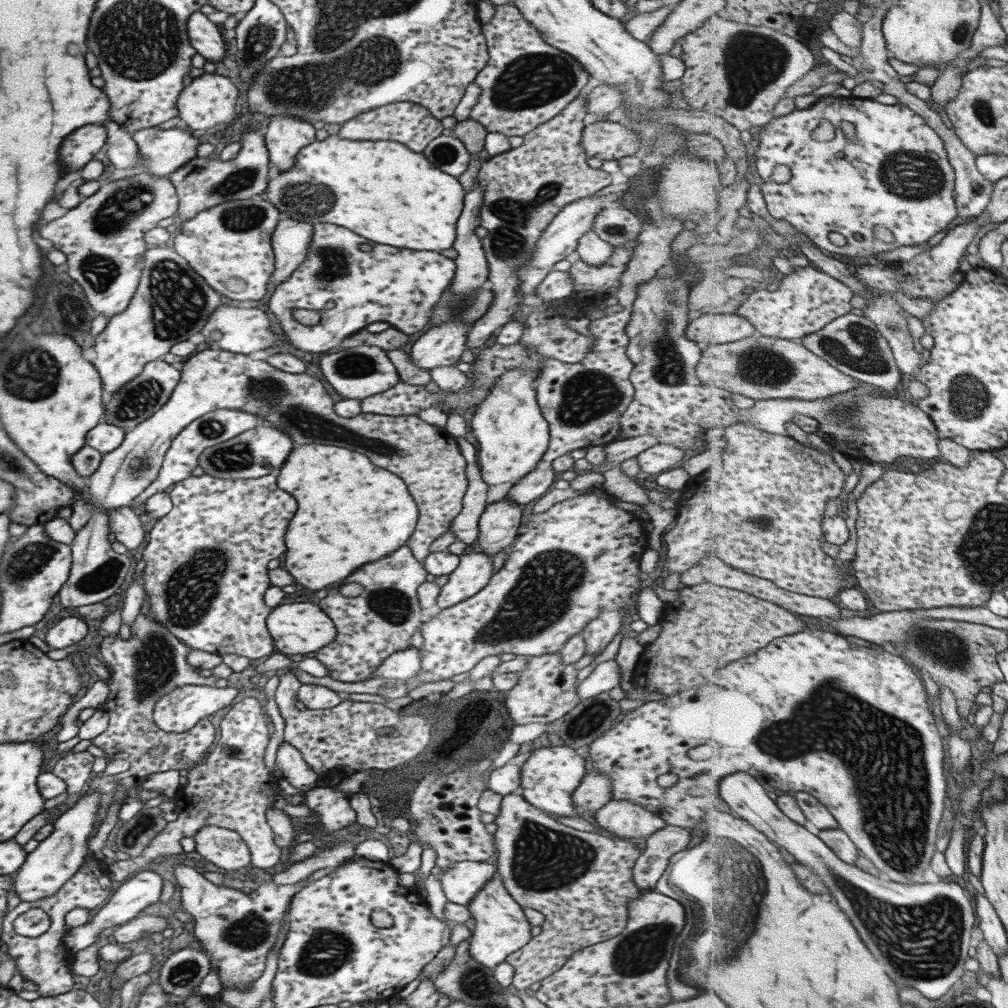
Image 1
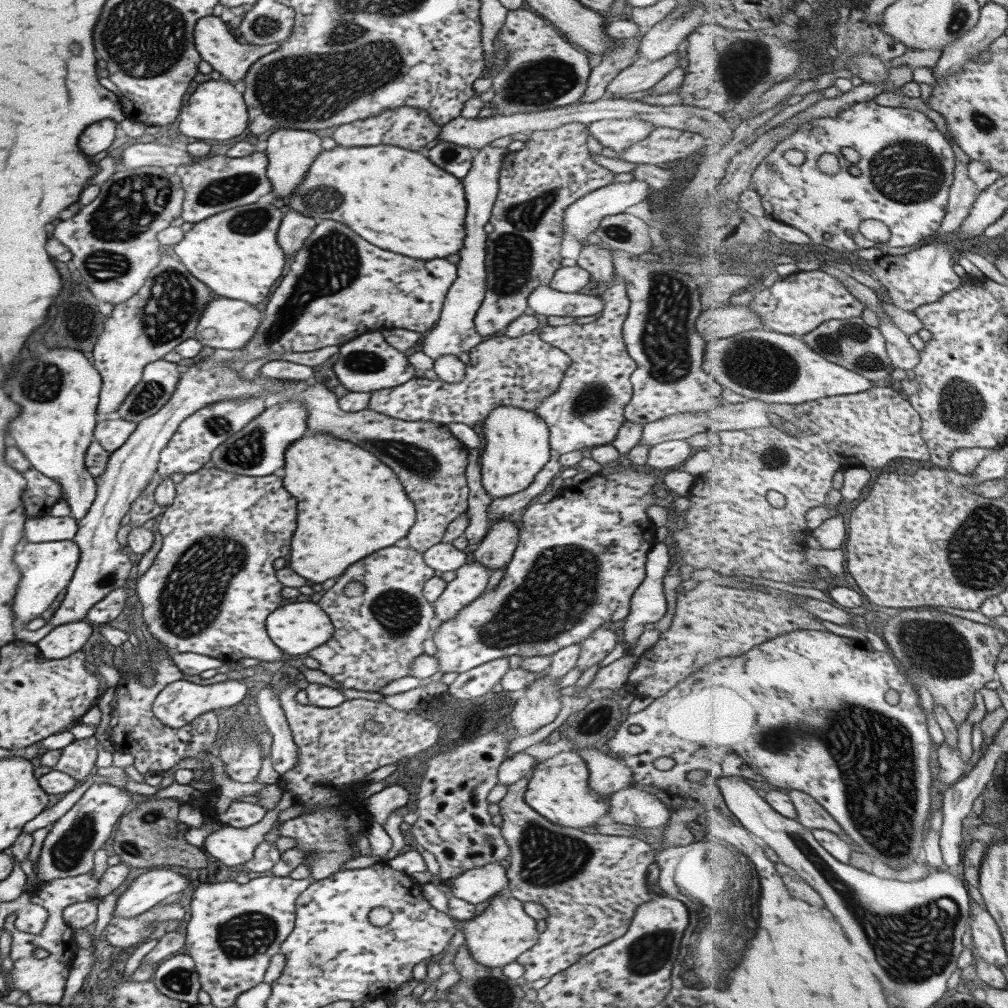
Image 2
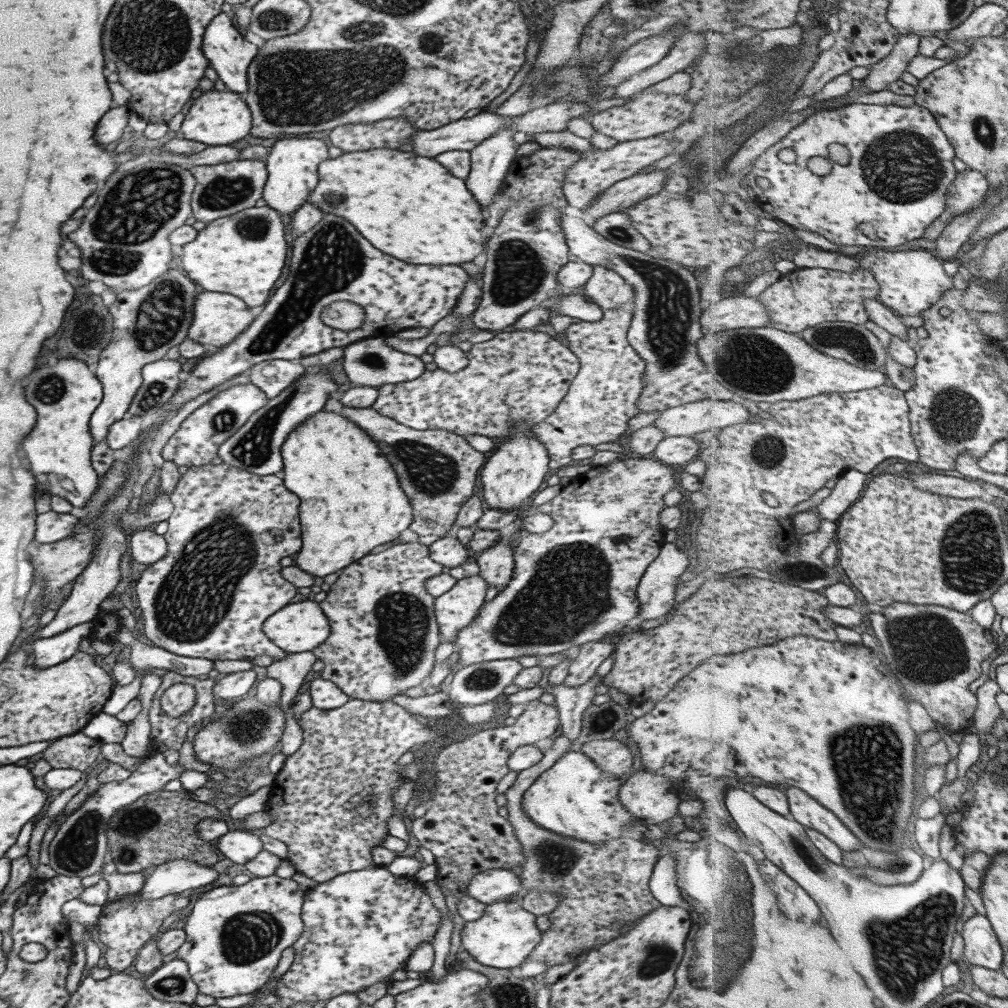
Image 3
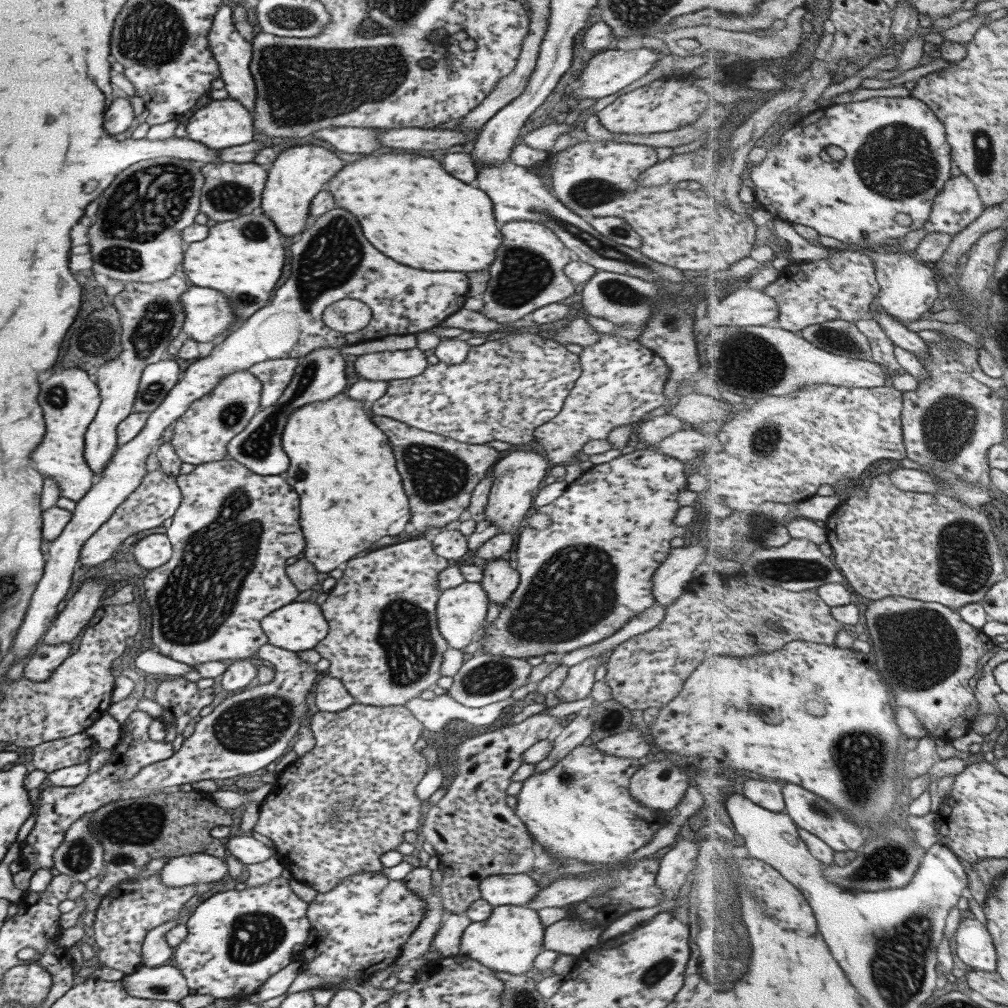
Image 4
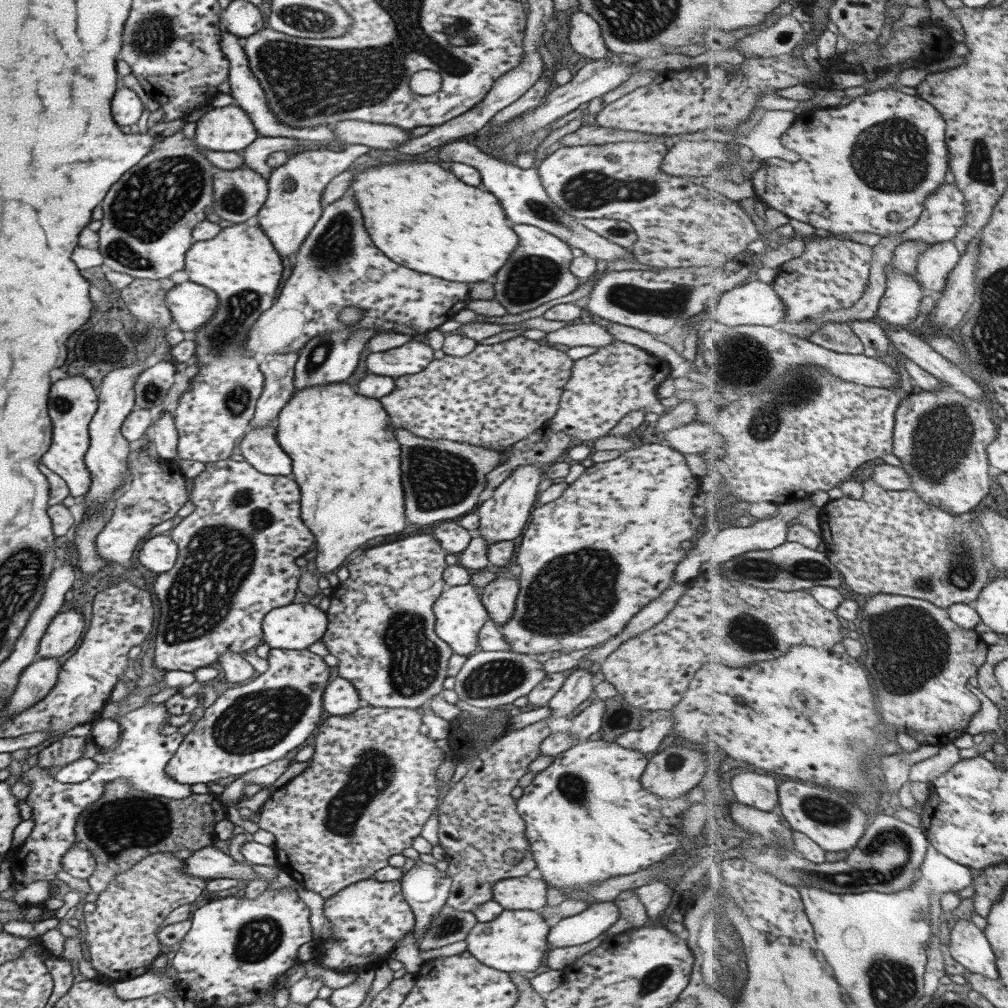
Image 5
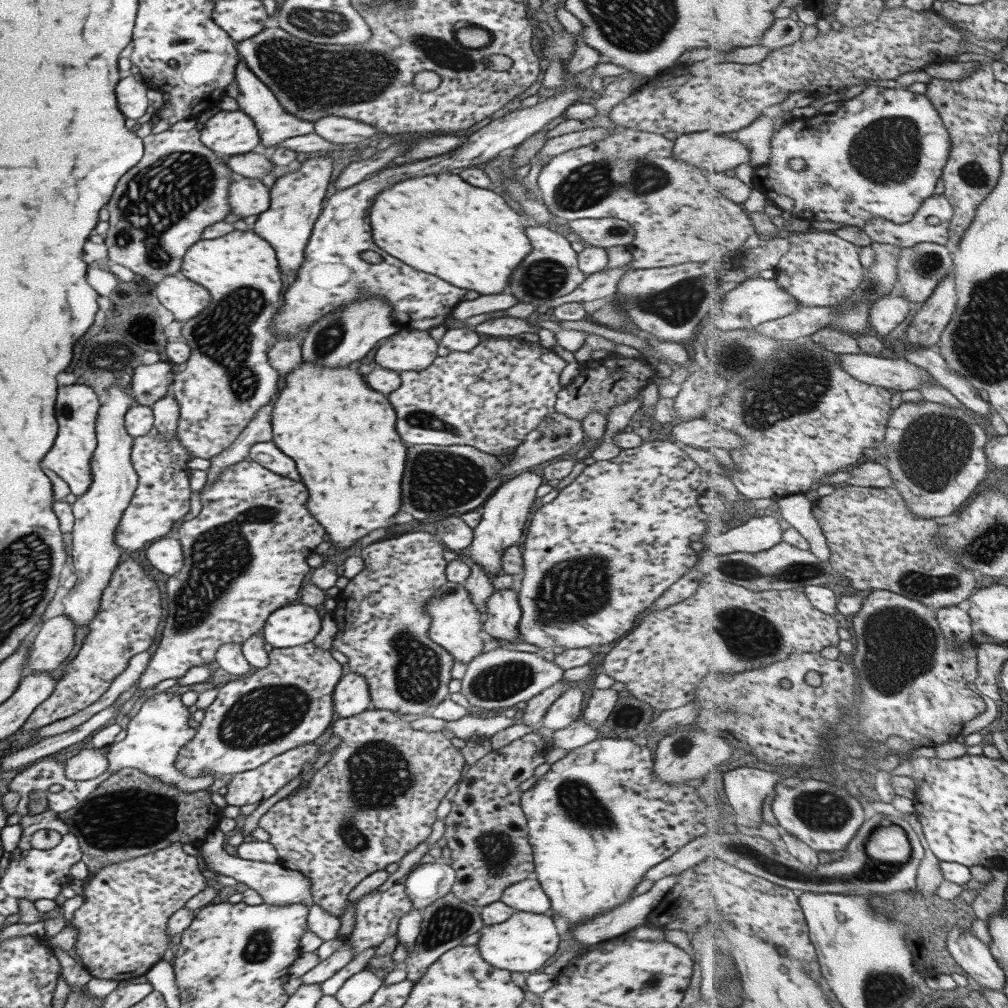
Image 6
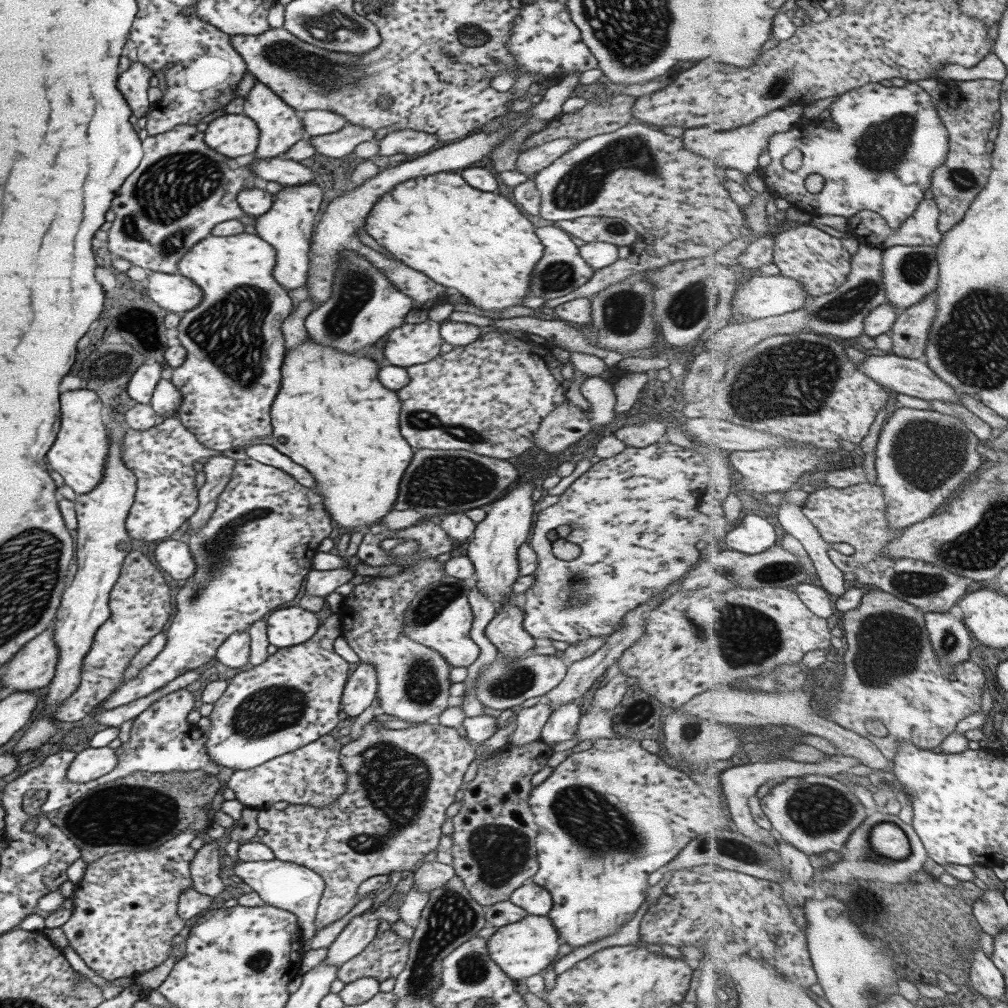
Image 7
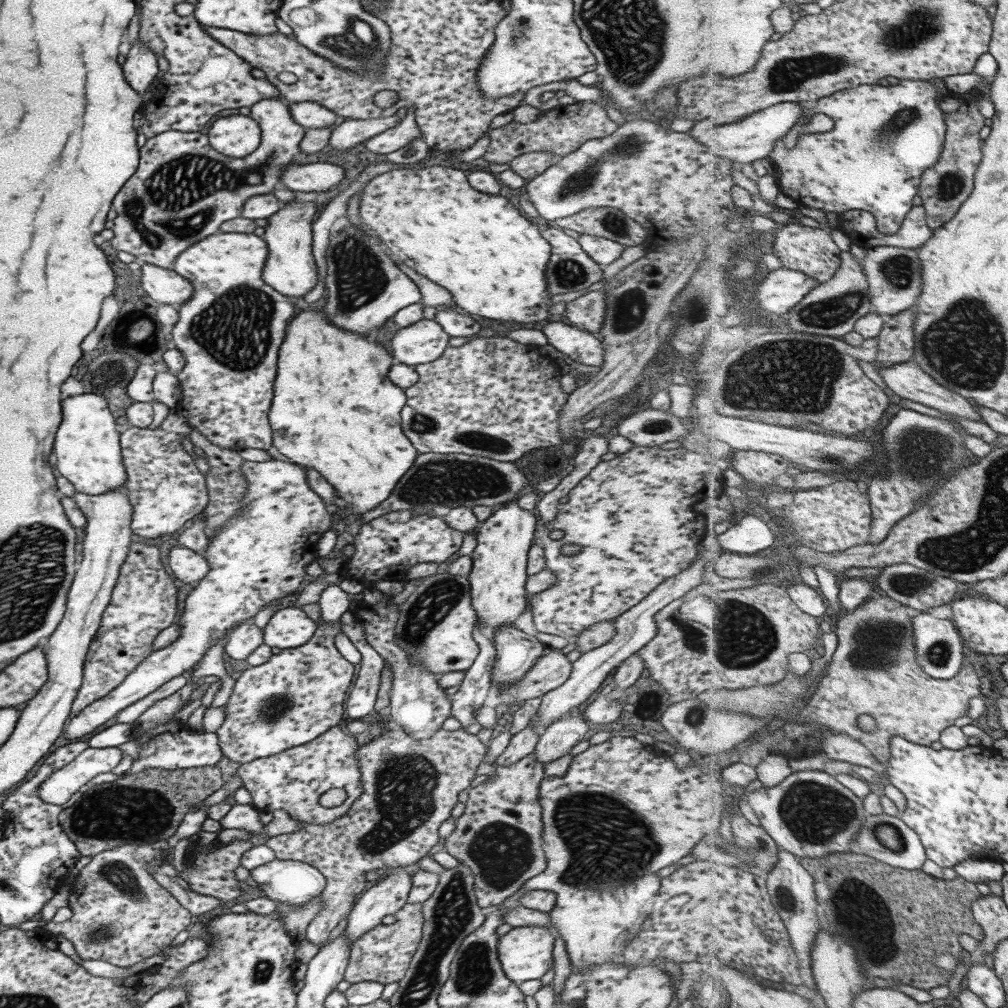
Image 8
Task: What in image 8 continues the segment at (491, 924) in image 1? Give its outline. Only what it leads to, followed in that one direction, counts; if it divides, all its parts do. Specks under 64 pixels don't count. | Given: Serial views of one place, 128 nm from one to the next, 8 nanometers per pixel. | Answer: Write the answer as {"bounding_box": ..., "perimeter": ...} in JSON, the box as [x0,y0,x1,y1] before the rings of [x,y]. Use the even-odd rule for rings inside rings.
{"bounding_box":[497,926,553,983],"perimeter":[[[517,926],[497,938],[497,958],[504,975],[513,983],[537,980],[552,966],[553,935],[545,926]]]}

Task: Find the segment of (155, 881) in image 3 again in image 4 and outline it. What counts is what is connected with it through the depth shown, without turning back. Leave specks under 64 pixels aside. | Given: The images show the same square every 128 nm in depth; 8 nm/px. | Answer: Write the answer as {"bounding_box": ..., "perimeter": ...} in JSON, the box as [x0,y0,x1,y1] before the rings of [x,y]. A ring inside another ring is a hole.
{"bounding_box":[157,853,228,888],"perimeter":[[[203,853],[170,857],[157,873],[161,877],[161,883],[168,888],[189,885],[201,888],[207,882],[223,880],[228,872],[222,859]]]}

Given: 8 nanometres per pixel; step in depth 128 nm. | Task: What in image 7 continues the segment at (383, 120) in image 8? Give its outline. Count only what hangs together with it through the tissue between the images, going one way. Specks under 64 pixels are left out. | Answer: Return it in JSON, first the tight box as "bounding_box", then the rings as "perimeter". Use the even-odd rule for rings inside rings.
{"bounding_box":[309,122,375,158],"perimeter":[[[346,122],[342,128],[335,132],[309,138],[320,155],[329,158],[344,158],[347,154],[353,153],[353,149],[358,144],[371,141],[374,136],[375,131]]]}

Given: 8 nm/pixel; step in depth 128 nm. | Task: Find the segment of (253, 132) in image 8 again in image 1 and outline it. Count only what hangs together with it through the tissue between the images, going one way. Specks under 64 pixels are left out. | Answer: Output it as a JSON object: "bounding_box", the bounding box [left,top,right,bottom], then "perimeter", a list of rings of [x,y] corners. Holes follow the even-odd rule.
{"bounding_box":[176,73,239,132],"perimeter":[[[203,73],[193,78],[179,92],[176,100],[177,116],[191,132],[221,132],[239,116],[239,112],[235,110],[237,98],[239,92],[227,77],[216,73]]]}

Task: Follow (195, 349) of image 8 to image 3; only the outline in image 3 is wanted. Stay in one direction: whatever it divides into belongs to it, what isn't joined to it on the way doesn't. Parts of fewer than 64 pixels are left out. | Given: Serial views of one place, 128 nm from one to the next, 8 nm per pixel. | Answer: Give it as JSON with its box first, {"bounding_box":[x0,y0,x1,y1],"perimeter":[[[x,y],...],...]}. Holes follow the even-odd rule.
{"bounding_box":[161,206,287,468],"perimeter":[[[261,206],[239,210],[205,223],[193,242],[183,244],[181,266],[187,276],[209,292],[225,292],[240,298],[245,305],[260,308],[270,296],[275,280],[285,264],[287,242],[278,212]],[[251,383],[235,384],[217,392],[180,423],[162,447],[161,457],[177,466],[187,468],[209,464],[211,459],[217,456],[219,445],[225,442],[255,411],[259,411],[266,402],[267,398],[263,392]]]}

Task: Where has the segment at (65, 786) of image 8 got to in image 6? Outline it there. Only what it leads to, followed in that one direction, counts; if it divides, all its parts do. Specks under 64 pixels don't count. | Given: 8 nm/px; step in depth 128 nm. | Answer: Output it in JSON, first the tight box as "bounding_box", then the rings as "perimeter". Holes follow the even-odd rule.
{"bounding_box":[64,749,107,781],"perimeter":[[[81,749],[64,762],[64,776],[72,781],[87,781],[107,770],[104,749]]]}

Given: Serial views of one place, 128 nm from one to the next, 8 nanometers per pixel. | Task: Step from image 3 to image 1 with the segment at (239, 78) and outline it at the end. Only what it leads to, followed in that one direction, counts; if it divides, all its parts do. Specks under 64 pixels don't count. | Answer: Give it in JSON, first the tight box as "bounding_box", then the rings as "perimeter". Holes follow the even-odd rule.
{"bounding_box":[185,11,228,63],"perimeter":[[[200,11],[189,14],[185,24],[185,33],[195,52],[212,63],[217,60],[228,61],[225,43],[219,32],[218,24],[209,21]]]}

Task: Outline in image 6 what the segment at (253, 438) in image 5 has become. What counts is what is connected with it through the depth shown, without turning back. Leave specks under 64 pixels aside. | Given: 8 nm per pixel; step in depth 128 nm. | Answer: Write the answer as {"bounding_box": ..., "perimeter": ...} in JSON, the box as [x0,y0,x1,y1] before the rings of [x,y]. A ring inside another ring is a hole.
{"bounding_box":[247,441,300,481],"perimeter":[[[272,441],[253,444],[249,448],[247,459],[259,463],[263,468],[279,476],[295,481],[300,480],[292,458],[283,454]]]}

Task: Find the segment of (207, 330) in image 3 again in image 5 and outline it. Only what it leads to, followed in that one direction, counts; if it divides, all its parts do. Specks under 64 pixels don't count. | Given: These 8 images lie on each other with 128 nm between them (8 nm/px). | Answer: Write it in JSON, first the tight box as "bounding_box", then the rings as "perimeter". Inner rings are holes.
{"bounding_box":[165,280,217,336],"perimeter":[[[189,280],[173,285],[165,294],[165,306],[173,318],[174,326],[188,336],[211,318],[215,304],[217,298],[211,294],[211,290]]]}

